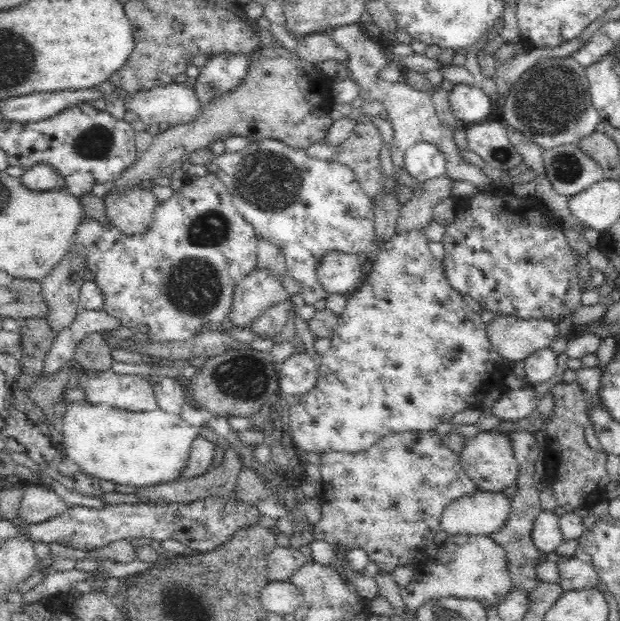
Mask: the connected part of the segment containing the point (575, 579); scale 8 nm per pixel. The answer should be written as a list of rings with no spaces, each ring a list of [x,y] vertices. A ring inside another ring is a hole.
[[[575,556],[561,561],[558,569],[564,591],[593,588],[601,581],[595,566]]]

